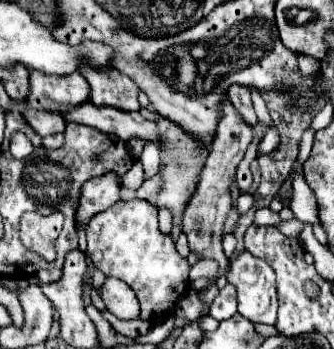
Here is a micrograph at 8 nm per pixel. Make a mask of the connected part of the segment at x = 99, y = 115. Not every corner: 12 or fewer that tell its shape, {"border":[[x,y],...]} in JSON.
{"border":[[86,104],[62,112],[78,122],[114,134],[160,140],[152,120],[138,112]]}

